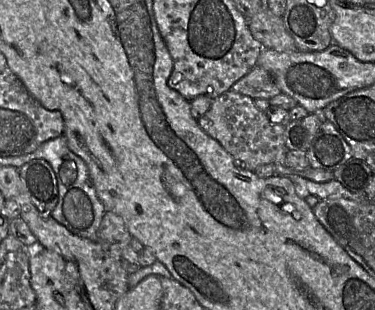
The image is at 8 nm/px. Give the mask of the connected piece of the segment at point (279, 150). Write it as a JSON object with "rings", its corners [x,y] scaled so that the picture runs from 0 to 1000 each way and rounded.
{"rings":[[[619,290],[571,319],[557,355],[525,390],[536,416],[581,455],[632,532],[664,552],[680,552],[699,532],[728,529],[744,500],[765,487],[757,435],[763,406],[723,397],[709,361],[691,355],[669,313]]]}

